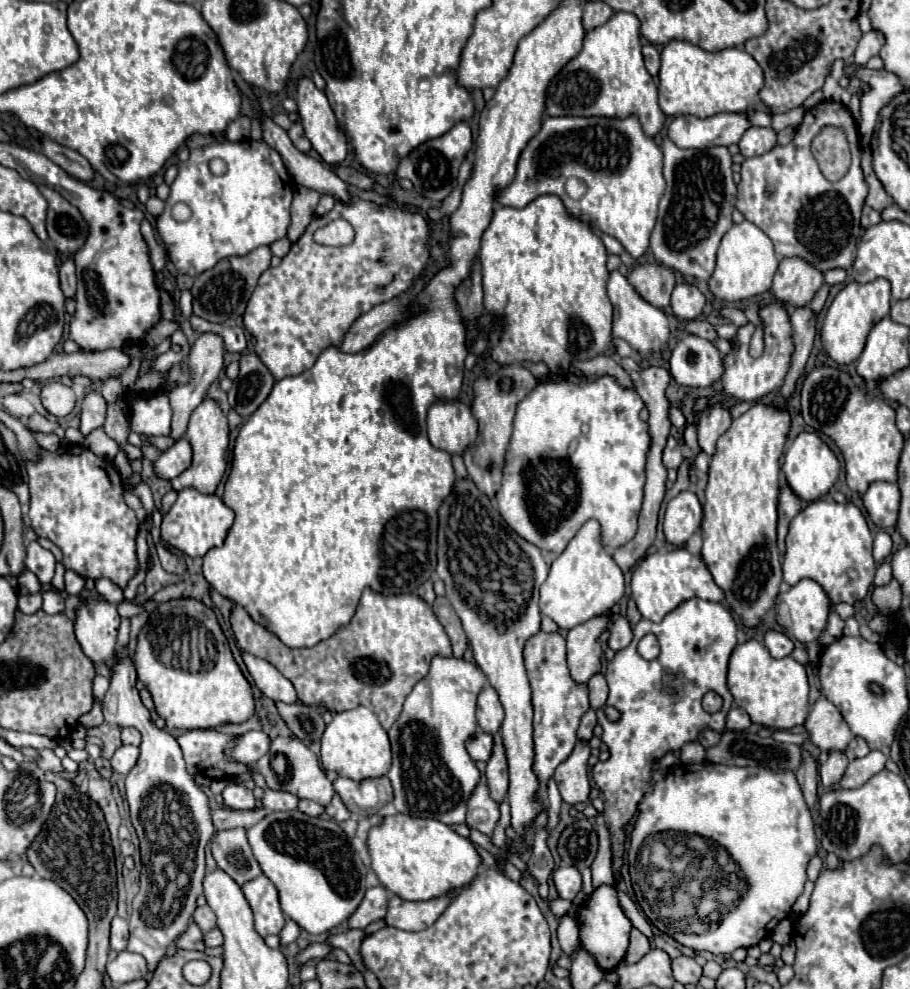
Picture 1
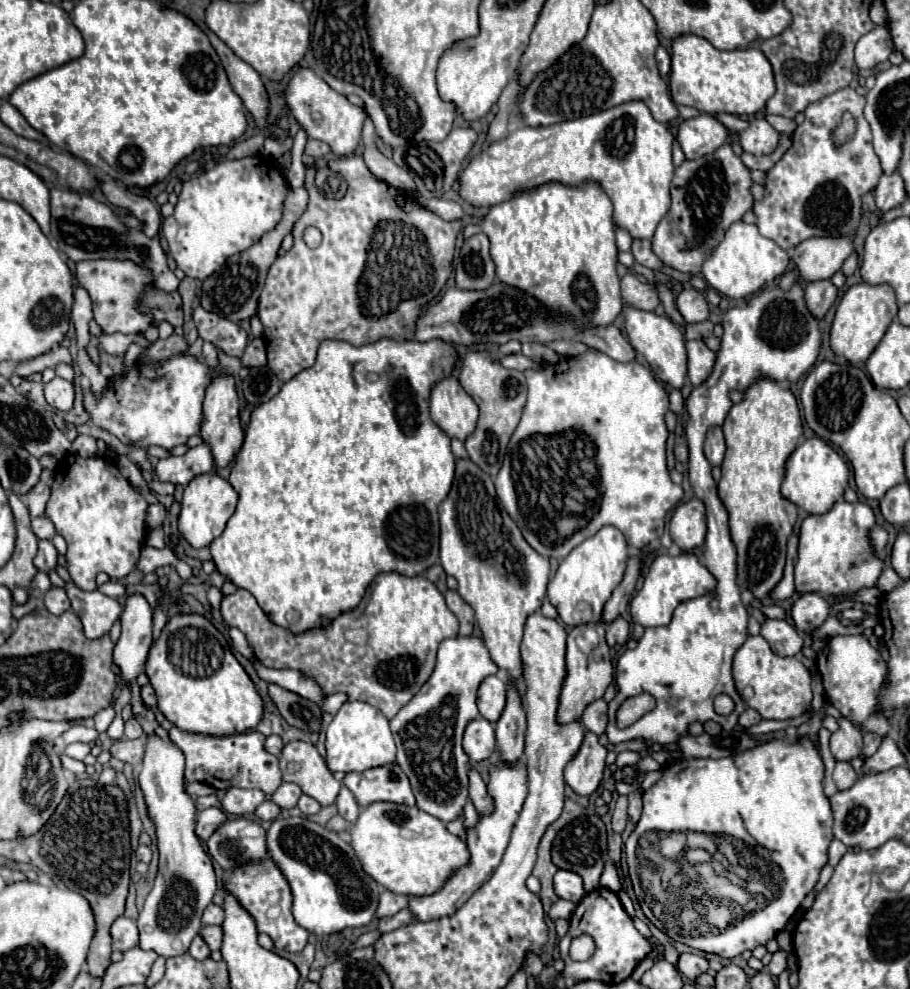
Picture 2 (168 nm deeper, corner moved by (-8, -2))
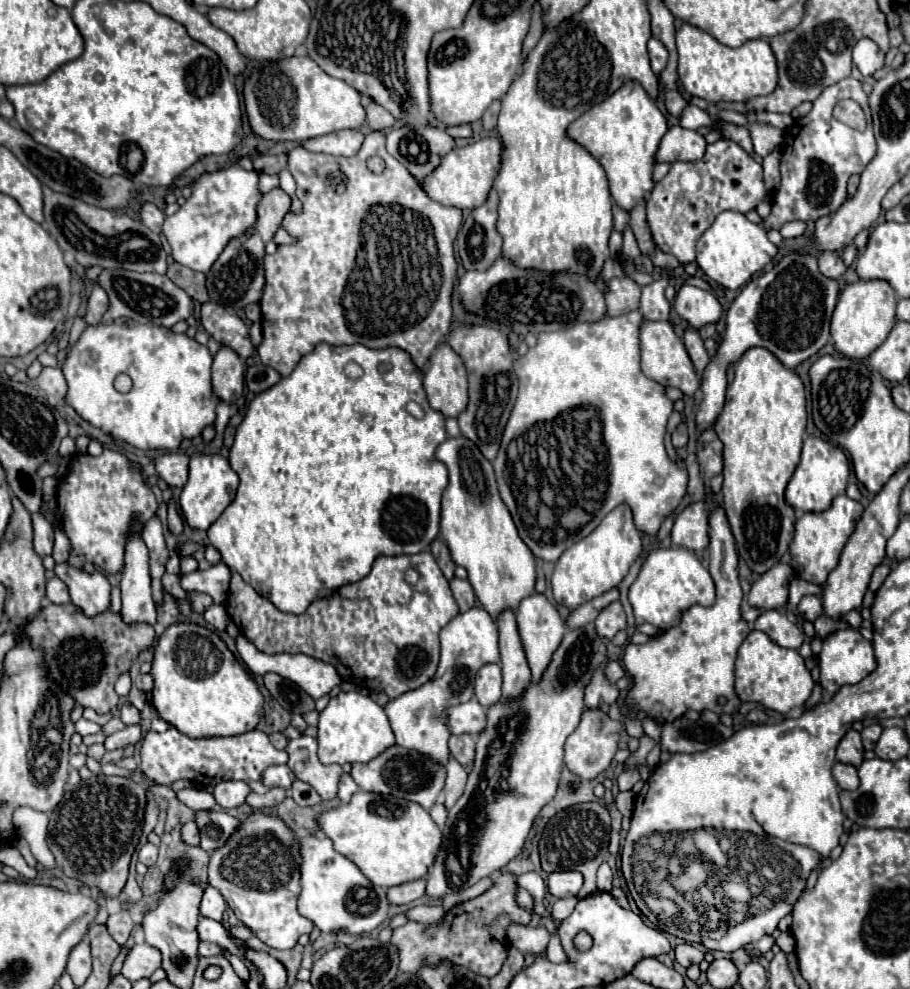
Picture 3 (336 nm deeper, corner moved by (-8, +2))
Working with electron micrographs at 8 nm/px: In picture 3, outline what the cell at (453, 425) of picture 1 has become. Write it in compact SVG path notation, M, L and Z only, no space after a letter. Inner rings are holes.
M439 344L429 358L423 386L431 408L445 418L457 418L467 408L467 372L447 344Z

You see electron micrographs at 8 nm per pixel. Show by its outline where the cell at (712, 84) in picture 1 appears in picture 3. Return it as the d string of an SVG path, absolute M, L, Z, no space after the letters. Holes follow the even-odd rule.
M683 24L677 30L679 52L679 82L691 96L703 98L709 104L717 102L747 102L749 98L767 96L777 86L777 64L767 40L749 40L739 48L719 44L707 32Z

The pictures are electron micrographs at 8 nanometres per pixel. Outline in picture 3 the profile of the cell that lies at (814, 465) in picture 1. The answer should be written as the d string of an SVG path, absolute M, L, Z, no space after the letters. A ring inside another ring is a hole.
M809 436L803 442L803 452L801 452L801 462L795 468L795 474L791 476L787 490L785 490L785 500L803 512L823 512L827 506L831 506L831 500L839 494L845 494L849 478L849 460L845 452L837 446L833 446L827 440Z

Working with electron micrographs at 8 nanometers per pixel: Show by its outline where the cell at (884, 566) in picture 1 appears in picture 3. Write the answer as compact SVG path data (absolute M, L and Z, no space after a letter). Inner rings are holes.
M879 564L877 568L875 568L875 572L873 572L873 576L871 576L871 584L869 584L869 590L871 592L877 592L879 590L879 586L885 582L885 578L887 578L887 574L891 572L891 568L887 566L887 564Z

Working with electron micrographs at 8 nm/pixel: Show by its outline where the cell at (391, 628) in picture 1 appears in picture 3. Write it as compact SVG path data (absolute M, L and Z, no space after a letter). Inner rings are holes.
M431 552L399 558L379 556L367 578L339 588L331 600L315 600L307 612L299 616L277 610L267 598L259 596L249 584L245 584L237 572L231 576L229 594L235 598L241 634L245 634L259 652L303 652L335 666L343 680L353 682L359 688L385 692L389 700L395 700L397 696L415 690L433 678L439 662L439 630L459 614L449 582L443 578L443 572Z

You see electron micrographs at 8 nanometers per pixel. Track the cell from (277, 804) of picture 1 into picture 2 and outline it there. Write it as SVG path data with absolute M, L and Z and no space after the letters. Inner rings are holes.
M281 782L281 786L273 792L271 800L279 806L279 808L293 808L297 806L297 800L301 796L301 788L293 782Z

